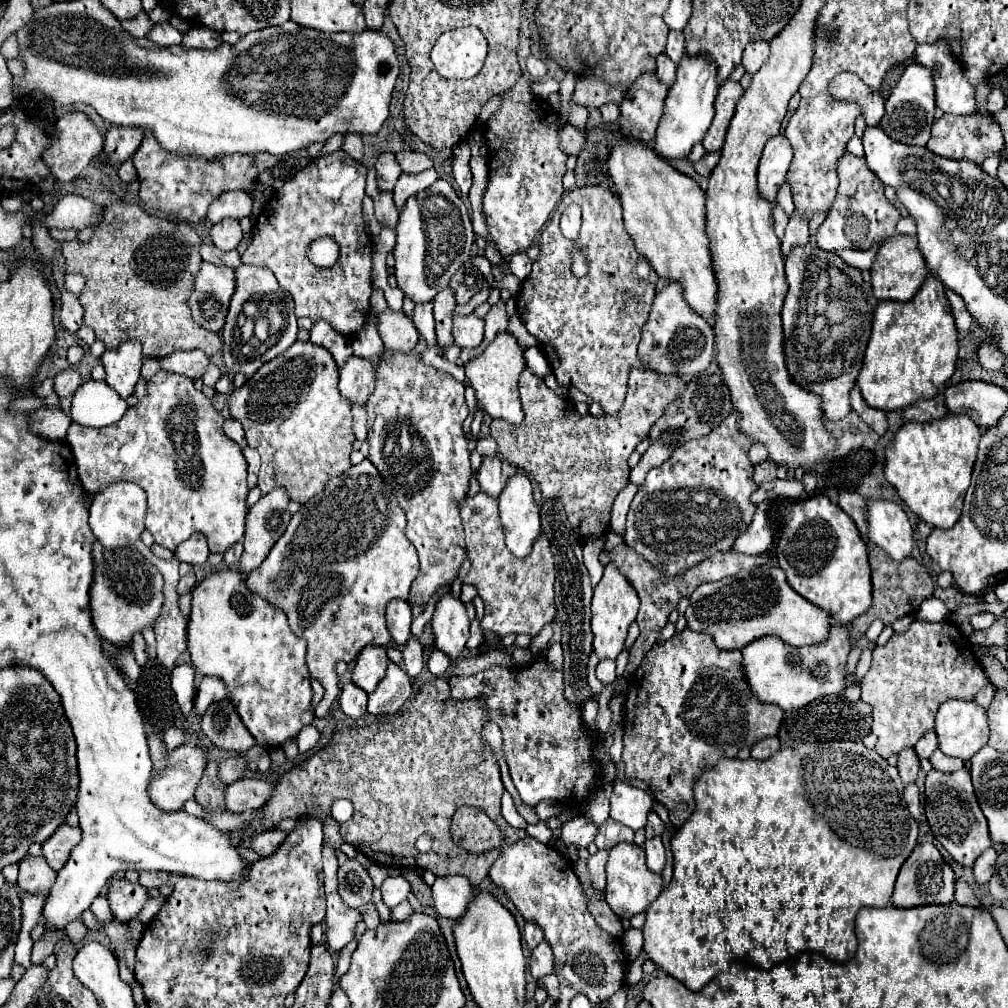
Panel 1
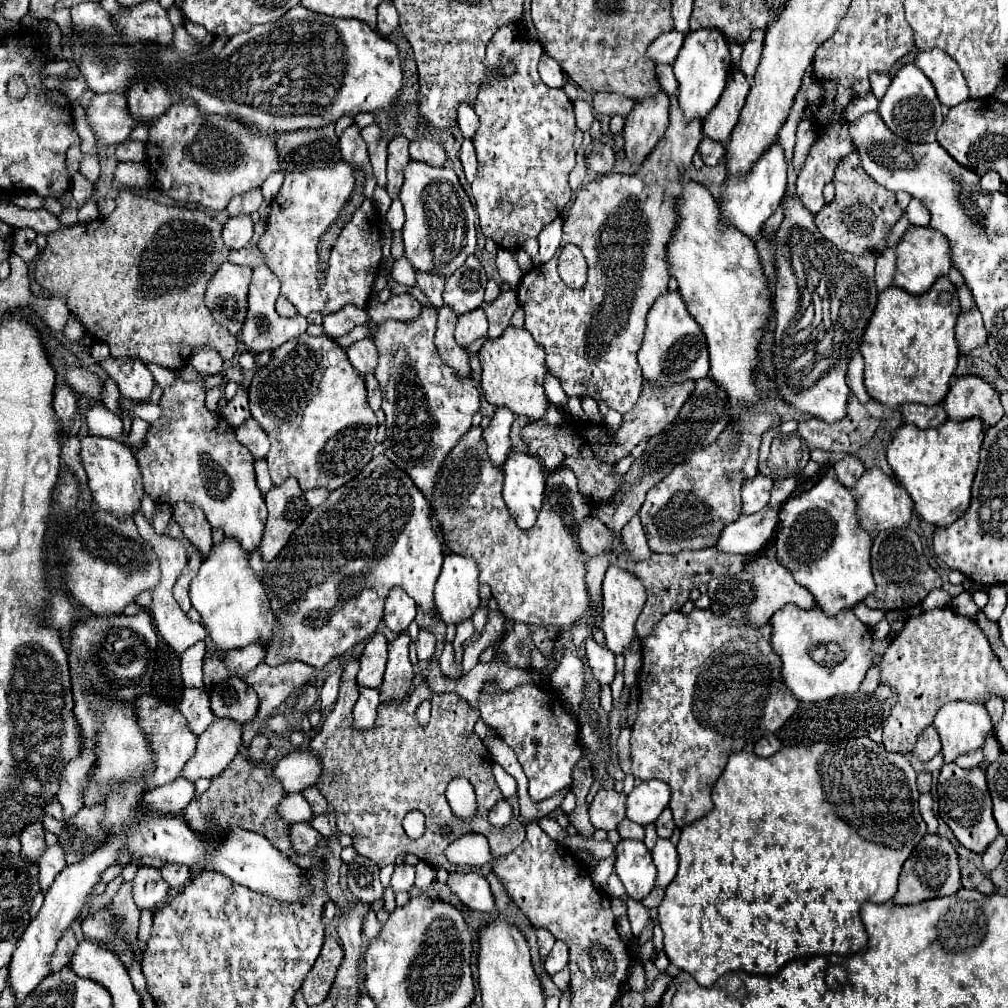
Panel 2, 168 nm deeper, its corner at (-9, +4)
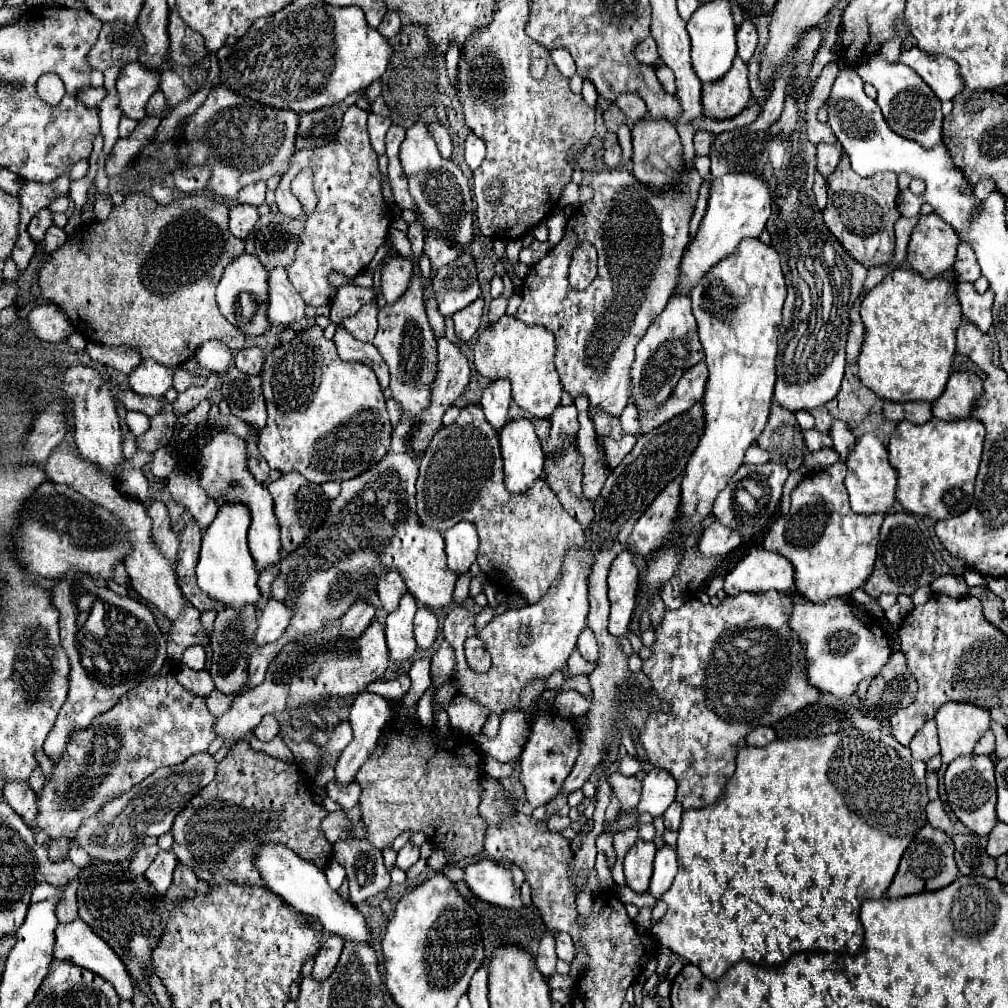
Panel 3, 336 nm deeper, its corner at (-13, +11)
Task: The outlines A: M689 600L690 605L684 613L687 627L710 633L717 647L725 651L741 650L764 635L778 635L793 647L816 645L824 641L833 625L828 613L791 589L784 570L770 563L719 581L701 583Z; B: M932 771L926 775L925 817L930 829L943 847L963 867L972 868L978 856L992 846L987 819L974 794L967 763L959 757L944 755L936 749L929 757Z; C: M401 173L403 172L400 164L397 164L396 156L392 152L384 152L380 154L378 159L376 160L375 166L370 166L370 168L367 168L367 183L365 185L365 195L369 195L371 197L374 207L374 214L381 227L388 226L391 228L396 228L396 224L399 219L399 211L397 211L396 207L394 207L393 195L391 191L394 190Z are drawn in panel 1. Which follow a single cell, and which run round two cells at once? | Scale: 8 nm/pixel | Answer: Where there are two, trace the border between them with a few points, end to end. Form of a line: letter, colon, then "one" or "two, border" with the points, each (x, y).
A: one
B: two, border (966, 766), (952, 772), (932, 768)
C: two, border (375, 166), (376, 185), (381, 190), (390, 192)

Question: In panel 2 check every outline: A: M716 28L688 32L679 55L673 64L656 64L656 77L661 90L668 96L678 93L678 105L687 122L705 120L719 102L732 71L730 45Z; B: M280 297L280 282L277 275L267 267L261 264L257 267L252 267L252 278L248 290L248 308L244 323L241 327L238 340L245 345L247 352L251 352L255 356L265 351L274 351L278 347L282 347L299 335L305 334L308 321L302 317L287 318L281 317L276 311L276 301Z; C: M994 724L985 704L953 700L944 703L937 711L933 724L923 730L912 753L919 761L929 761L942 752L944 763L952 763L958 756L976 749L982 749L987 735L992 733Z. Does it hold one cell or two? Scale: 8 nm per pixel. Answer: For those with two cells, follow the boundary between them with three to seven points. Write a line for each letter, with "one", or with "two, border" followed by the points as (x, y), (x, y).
A: two, border (672, 64), (675, 78), (678, 92)
B: one
C: two, border (932, 724), (940, 739), (942, 751)

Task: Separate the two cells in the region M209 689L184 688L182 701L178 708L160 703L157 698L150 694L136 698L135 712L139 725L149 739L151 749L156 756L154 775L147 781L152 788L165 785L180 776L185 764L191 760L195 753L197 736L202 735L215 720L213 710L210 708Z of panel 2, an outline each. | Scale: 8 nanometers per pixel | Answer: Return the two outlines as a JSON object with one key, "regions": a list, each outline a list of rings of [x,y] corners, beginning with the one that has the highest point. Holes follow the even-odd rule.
{"regions":[[[[184,688],[182,701],[178,706],[180,713],[189,724],[195,736],[202,735],[215,720],[210,708],[209,689]]],[[[150,694],[138,696],[134,702],[139,725],[149,739],[151,749],[156,756],[154,775],[147,781],[148,786],[156,788],[170,783],[180,776],[185,764],[191,760],[195,753],[197,736],[193,734],[192,729],[189,729],[187,720],[175,706],[160,703],[157,698]]]]}

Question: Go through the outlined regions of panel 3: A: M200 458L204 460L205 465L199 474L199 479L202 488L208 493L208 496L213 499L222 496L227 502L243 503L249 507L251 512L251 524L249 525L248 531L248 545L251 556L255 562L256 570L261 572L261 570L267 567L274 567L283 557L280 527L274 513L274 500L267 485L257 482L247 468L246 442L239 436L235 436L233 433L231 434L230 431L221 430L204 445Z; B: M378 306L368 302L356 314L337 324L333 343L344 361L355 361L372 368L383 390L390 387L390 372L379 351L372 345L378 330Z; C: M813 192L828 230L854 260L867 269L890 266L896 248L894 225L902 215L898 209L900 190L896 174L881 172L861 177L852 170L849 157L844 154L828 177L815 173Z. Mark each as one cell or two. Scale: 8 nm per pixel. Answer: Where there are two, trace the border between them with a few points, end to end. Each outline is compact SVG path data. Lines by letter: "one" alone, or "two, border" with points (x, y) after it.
A: one
B: two, border (341, 325), (358, 340), (371, 343)
C: two, border (826, 177), (826, 201), (823, 210)

